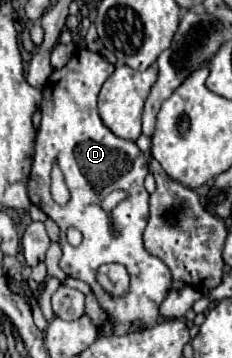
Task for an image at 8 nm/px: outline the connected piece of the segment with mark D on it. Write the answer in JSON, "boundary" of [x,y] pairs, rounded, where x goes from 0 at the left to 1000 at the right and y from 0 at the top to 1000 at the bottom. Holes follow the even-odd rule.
{"boundary":[[[345,134],[302,173],[233,196],[190,240],[181,274],[181,341],[155,374],[147,453],[121,503],[121,547],[147,575],[207,598],[259,637],[259,749],[284,771],[362,782],[440,866],[483,905],[483,933],[534,939],[560,927],[603,927],[672,911],[690,888],[690,849],[741,804],[741,765],[707,732],[647,715],[612,682],[612,648],[638,615],[638,536],[621,525],[621,497],[638,486],[638,436],[586,408],[586,397],[509,385],[448,352],[422,324],[414,274],[431,240],[491,201],[491,184],[457,173],[431,151]],[[250,441],[276,508],[302,531],[302,559],[284,575],[250,575],[216,547],[216,469],[224,447]],[[491,531],[552,531],[552,553],[526,559],[483,598],[457,598],[431,564]],[[474,615],[509,637],[509,659],[474,648]],[[328,631],[362,670],[336,693],[284,676],[284,637]],[[457,732],[517,732],[560,760],[560,810],[534,832],[474,832],[414,788],[414,754]]]}

